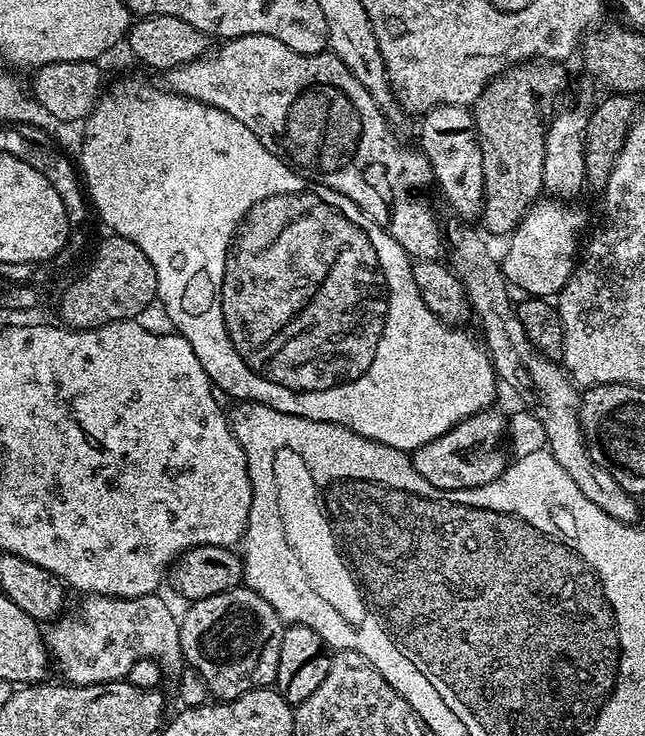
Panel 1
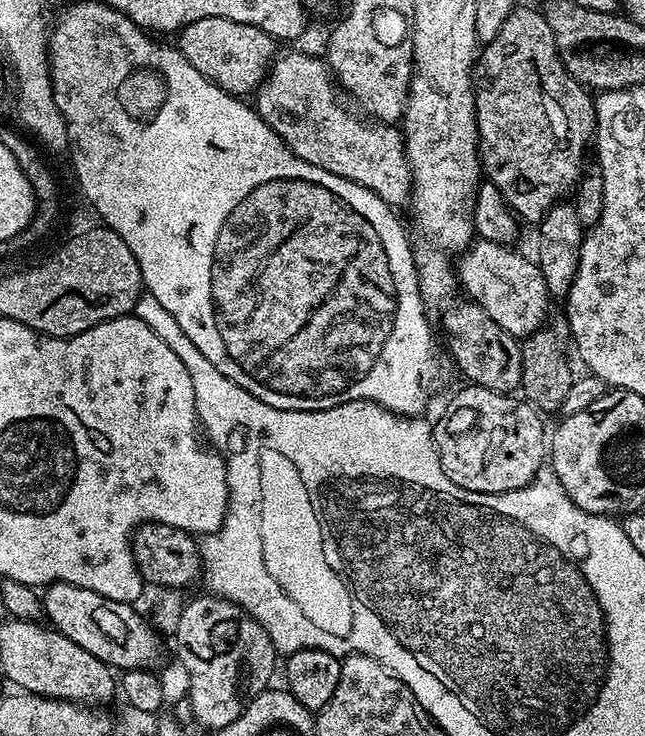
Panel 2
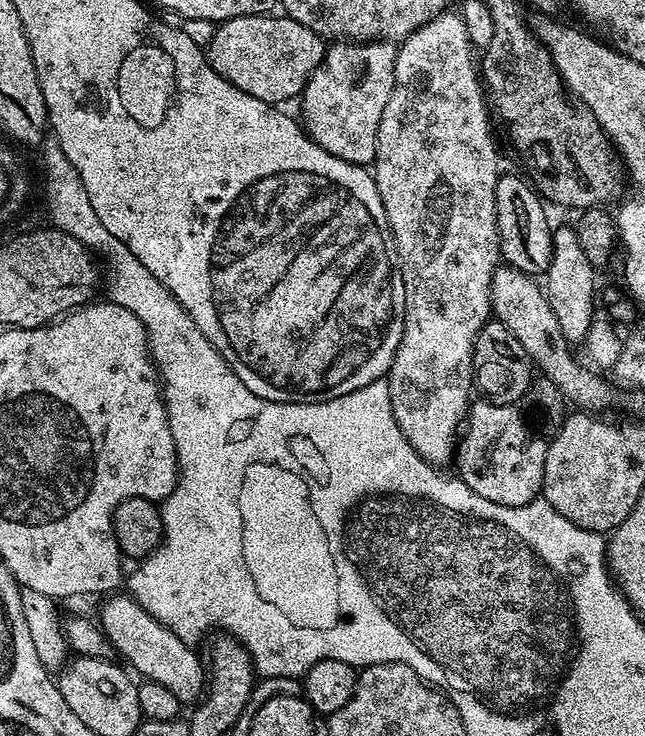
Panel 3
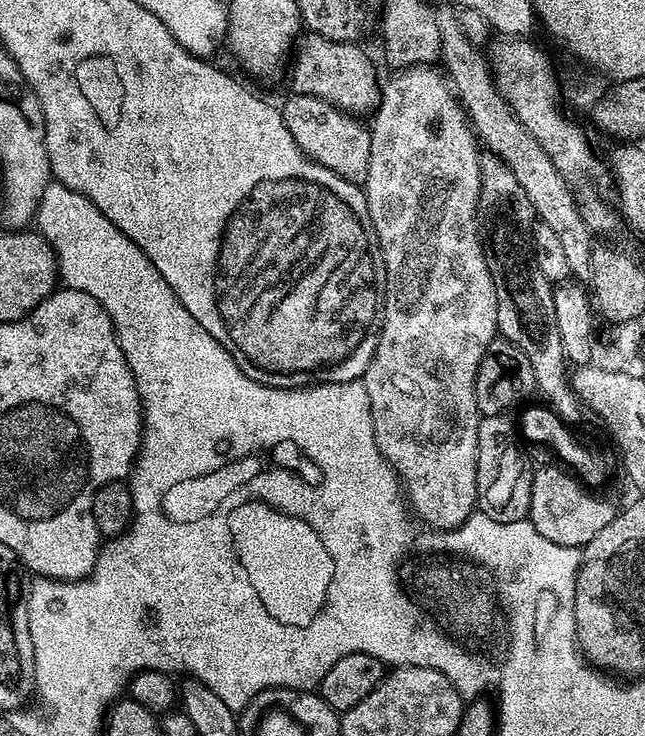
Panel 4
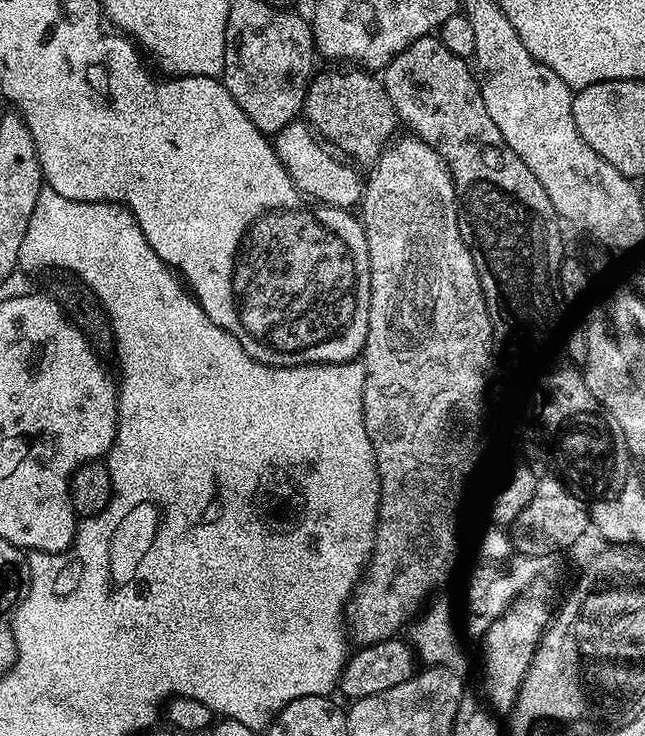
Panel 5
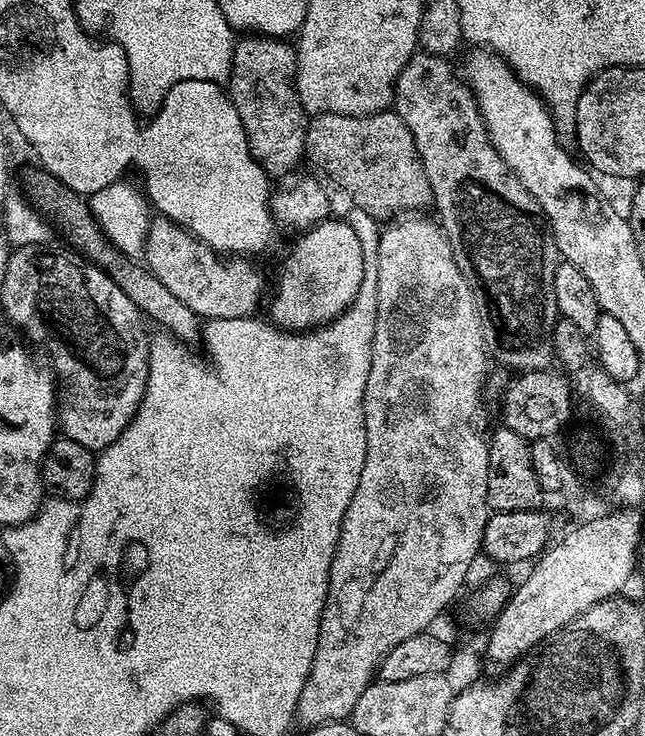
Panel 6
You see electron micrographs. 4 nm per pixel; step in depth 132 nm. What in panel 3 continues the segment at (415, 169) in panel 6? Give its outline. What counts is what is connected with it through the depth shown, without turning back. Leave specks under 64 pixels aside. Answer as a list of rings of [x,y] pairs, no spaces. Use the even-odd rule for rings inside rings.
[[[287,14],[276,15],[239,16],[219,21],[206,43],[206,55],[214,71],[238,86],[238,90],[280,106],[283,100],[295,101],[303,93],[312,71],[324,61],[326,40]]]

